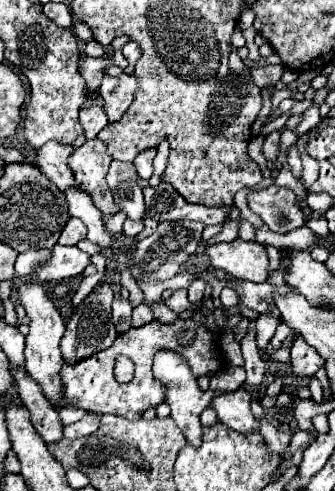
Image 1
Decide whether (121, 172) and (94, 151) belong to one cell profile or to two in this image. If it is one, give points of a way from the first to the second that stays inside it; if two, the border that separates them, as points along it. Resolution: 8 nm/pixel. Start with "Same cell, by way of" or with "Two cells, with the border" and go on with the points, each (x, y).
Two cells, with the border (113, 160), (106, 175), (106, 181), (112, 195), (115, 197), (117, 206), (121, 207), (121, 211)

